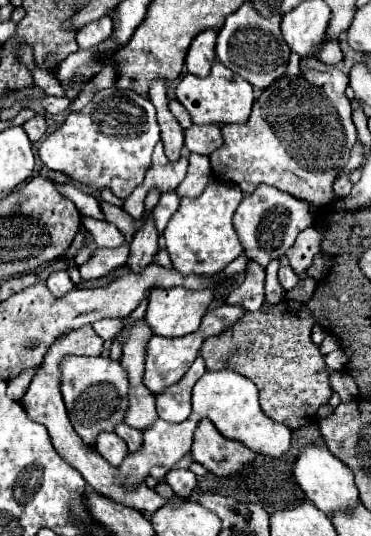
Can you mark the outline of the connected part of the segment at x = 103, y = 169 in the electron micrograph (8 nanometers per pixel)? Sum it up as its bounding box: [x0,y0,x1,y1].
[39,87,159,199]

